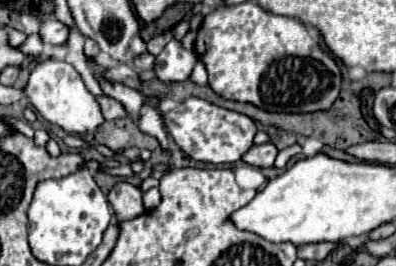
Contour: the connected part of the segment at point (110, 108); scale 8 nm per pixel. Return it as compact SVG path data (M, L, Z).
M99 96L99 104L101 104L101 112L103 112L105 120L117 120L117 118L127 118L129 116L125 106L121 106L121 102L117 102L113 98Z

